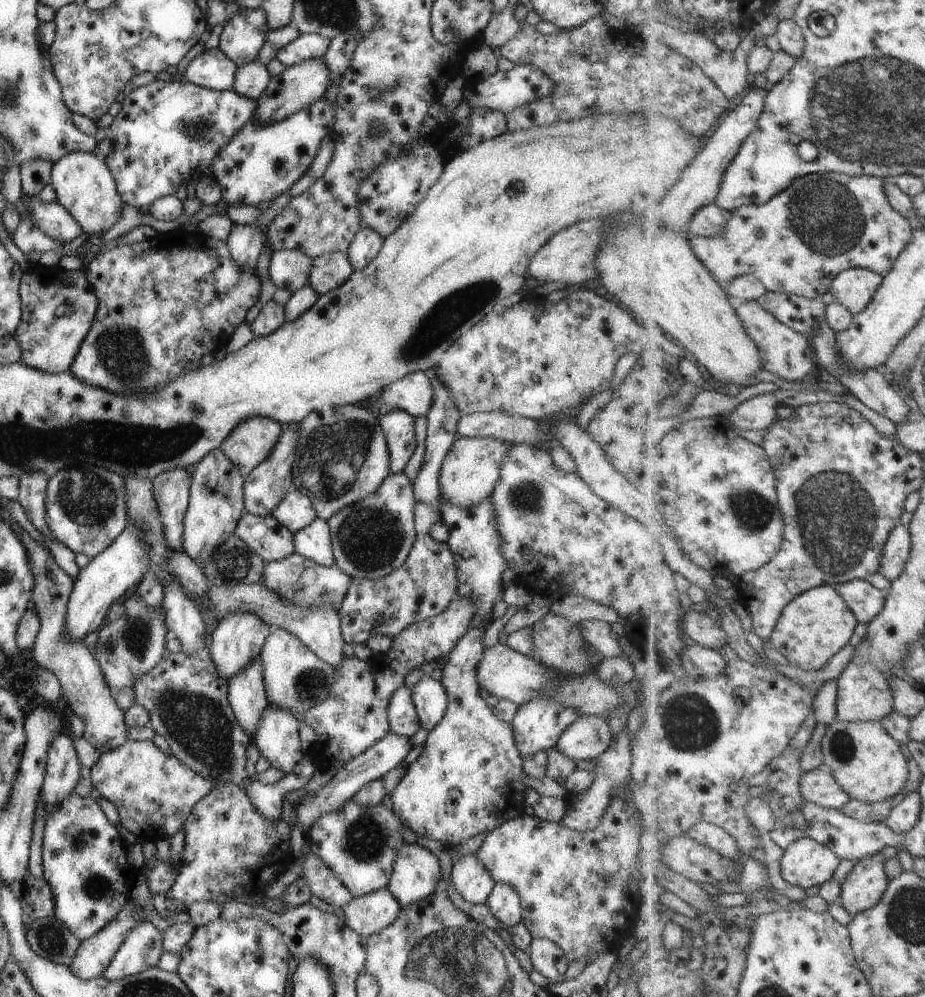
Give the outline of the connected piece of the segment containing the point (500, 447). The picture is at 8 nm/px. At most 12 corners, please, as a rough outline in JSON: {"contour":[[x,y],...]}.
{"contour":[[459,438],[438,473],[441,498],[469,508],[493,492],[513,443]]}

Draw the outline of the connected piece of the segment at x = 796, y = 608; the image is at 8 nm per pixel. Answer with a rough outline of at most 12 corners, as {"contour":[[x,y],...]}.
{"contour":[[833,585],[797,596],[771,646],[806,671],[825,668],[857,628]]}

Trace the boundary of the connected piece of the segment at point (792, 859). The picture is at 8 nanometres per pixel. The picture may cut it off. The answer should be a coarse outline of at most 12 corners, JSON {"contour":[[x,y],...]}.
{"contour":[[810,837],[790,844],[782,876],[801,888],[835,876],[840,856]]}

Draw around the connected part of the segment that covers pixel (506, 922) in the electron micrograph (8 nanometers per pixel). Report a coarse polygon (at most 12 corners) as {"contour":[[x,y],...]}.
{"contour":[[495,883],[484,905],[506,930],[520,922],[519,896]]}

